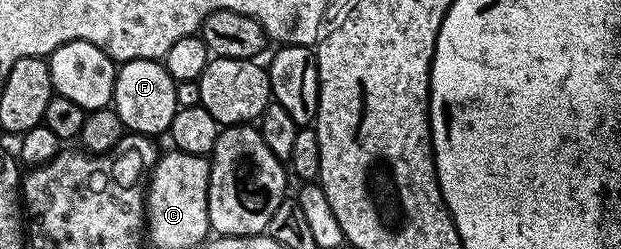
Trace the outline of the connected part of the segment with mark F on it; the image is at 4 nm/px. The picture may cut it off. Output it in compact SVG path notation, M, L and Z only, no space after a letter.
M132 60L121 63L114 75L114 100L112 109L120 116L123 127L135 134L147 136L165 135L172 124L172 116L180 109L176 100L174 77L166 71L161 61Z

